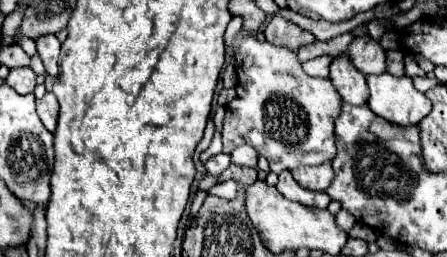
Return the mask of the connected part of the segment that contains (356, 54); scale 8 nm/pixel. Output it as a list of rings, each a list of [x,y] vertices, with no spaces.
[[[370,36],[354,38],[342,56],[348,56],[364,76],[386,72],[386,50]]]

